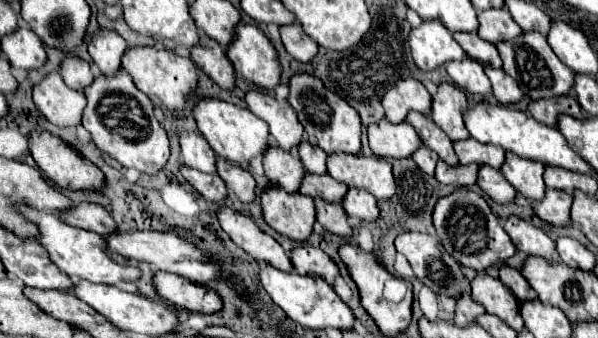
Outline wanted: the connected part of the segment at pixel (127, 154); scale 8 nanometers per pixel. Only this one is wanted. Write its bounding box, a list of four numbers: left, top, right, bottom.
[82,69,170,175]

